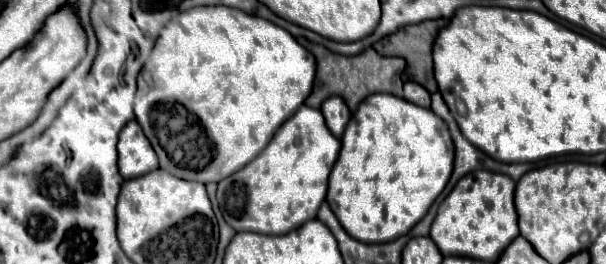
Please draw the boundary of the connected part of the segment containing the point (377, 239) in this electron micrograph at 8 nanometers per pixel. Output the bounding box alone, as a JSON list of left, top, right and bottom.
[326,94,454,244]

